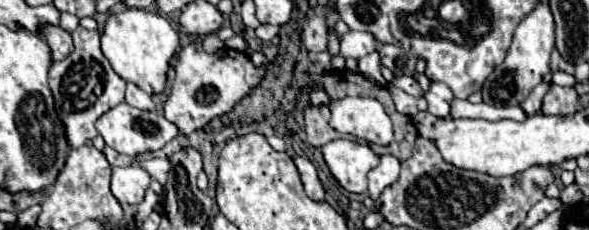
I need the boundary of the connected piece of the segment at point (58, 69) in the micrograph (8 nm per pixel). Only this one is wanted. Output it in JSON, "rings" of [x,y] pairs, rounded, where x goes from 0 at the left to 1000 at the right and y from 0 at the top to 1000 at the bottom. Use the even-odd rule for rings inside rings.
{"rings":[[[132,117],[126,143],[126,222],[105,257],[88,274],[85,291],[85,387],[95,439],[95,491],[102,500],[105,535],[112,543],[112,596],[122,648],[139,639],[149,604],[160,604],[166,578],[160,570],[163,517],[211,439],[214,352],[197,326],[170,222],[170,135],[149,135]]]}

